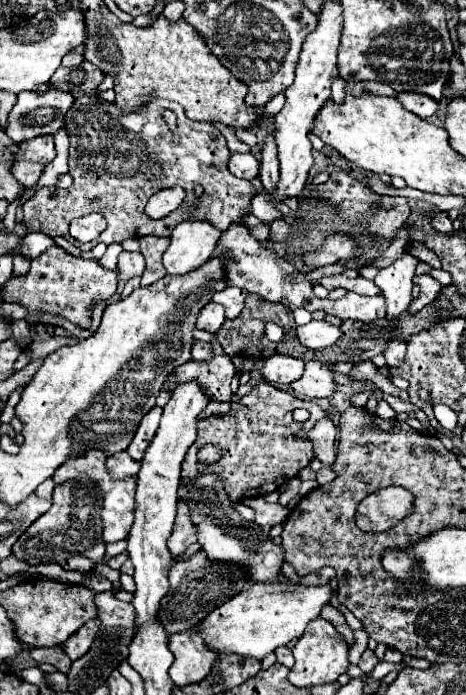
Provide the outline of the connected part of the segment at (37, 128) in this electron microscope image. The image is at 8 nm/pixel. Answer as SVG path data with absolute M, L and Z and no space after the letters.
M62 90L20 92L14 104L6 136L20 144L40 134L54 134L64 126L64 114L70 110L74 96Z

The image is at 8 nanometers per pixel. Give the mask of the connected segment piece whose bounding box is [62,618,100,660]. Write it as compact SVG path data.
M98 618L88 620L78 632L74 632L74 634L62 644L62 648L64 648L64 652L70 656L70 660L78 660L80 656L84 656L84 654L90 650L98 628L100 628L100 620L98 620Z

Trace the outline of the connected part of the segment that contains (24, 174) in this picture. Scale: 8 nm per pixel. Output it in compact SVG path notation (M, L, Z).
M14 162L12 174L14 174L14 178L16 178L18 182L22 182L26 188L32 188L32 186L38 182L38 178L40 178L42 168L44 168L42 164L34 164L34 162Z

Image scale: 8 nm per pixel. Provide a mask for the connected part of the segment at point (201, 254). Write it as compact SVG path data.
M204 220L180 222L166 248L162 262L168 274L188 274L206 264L218 246L222 232Z

